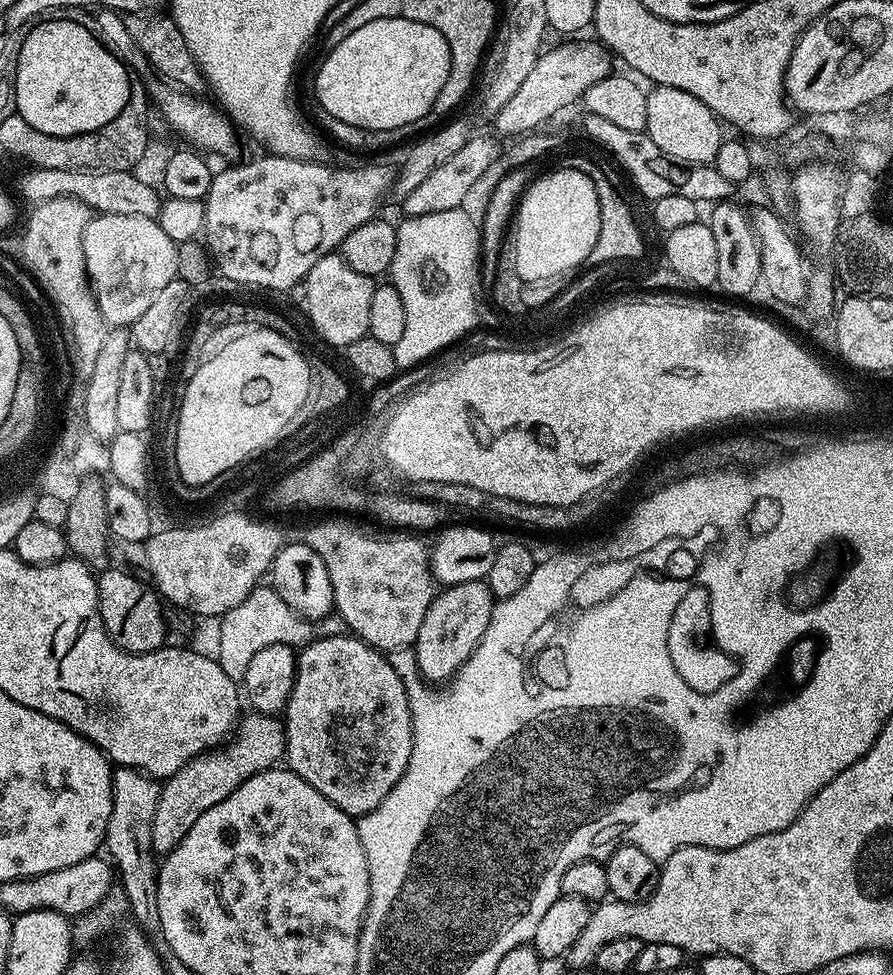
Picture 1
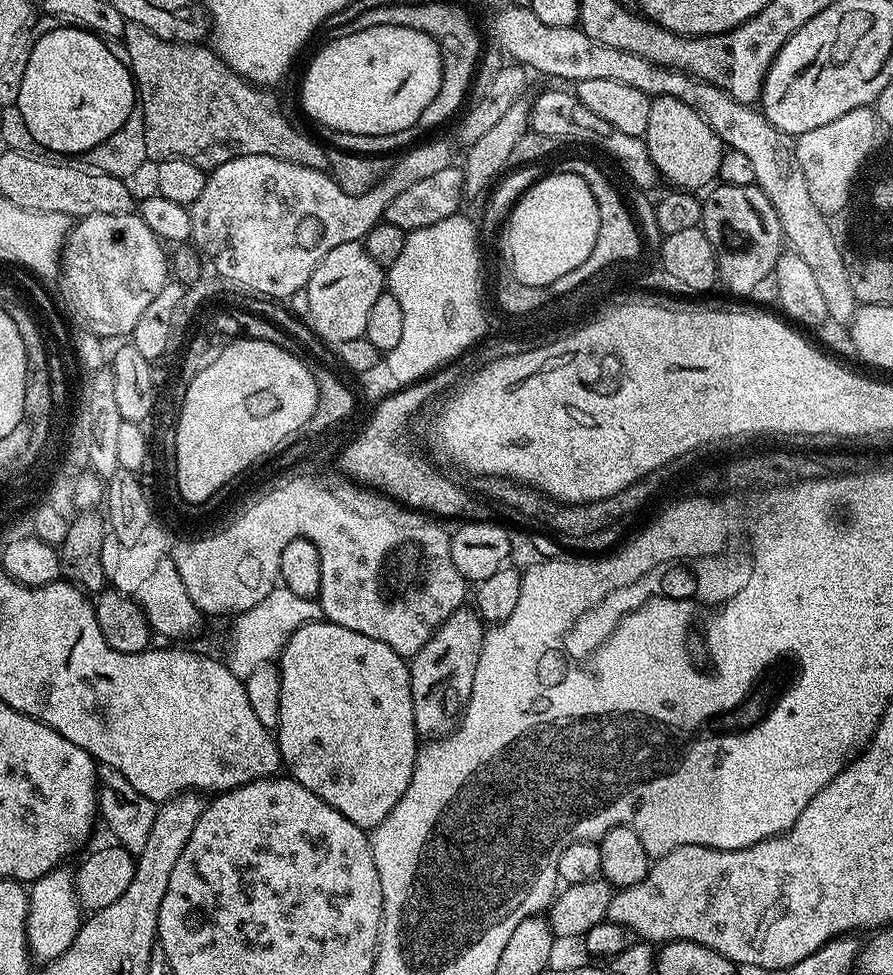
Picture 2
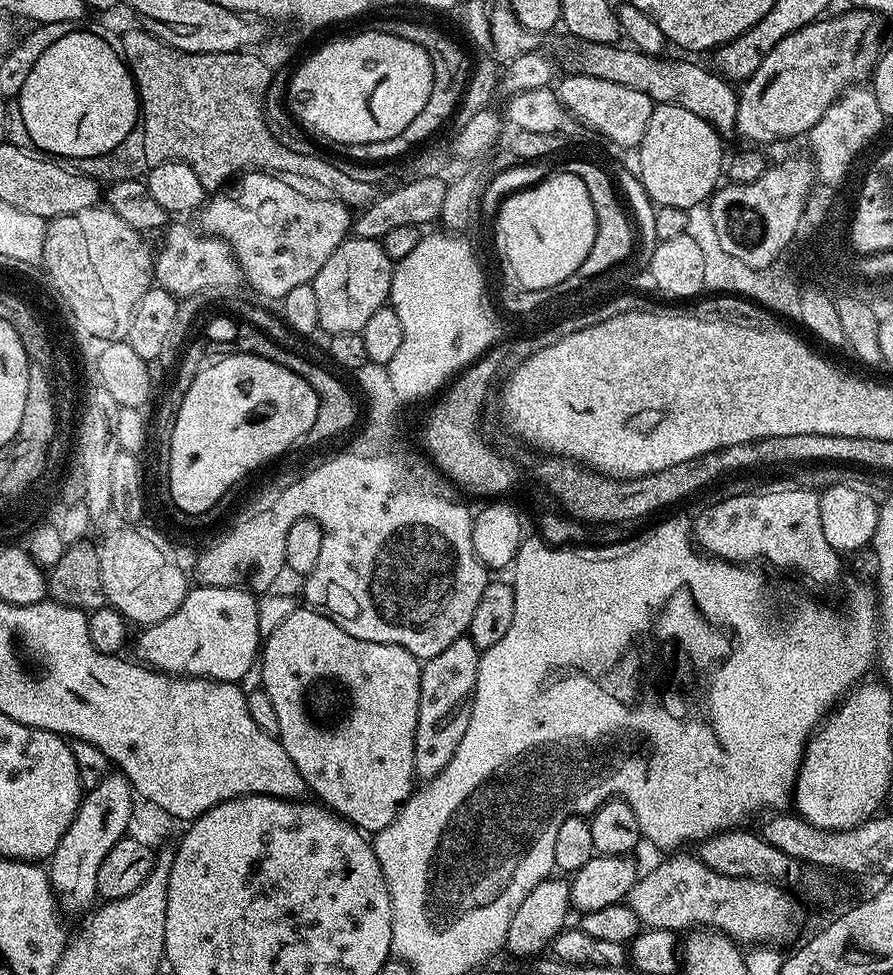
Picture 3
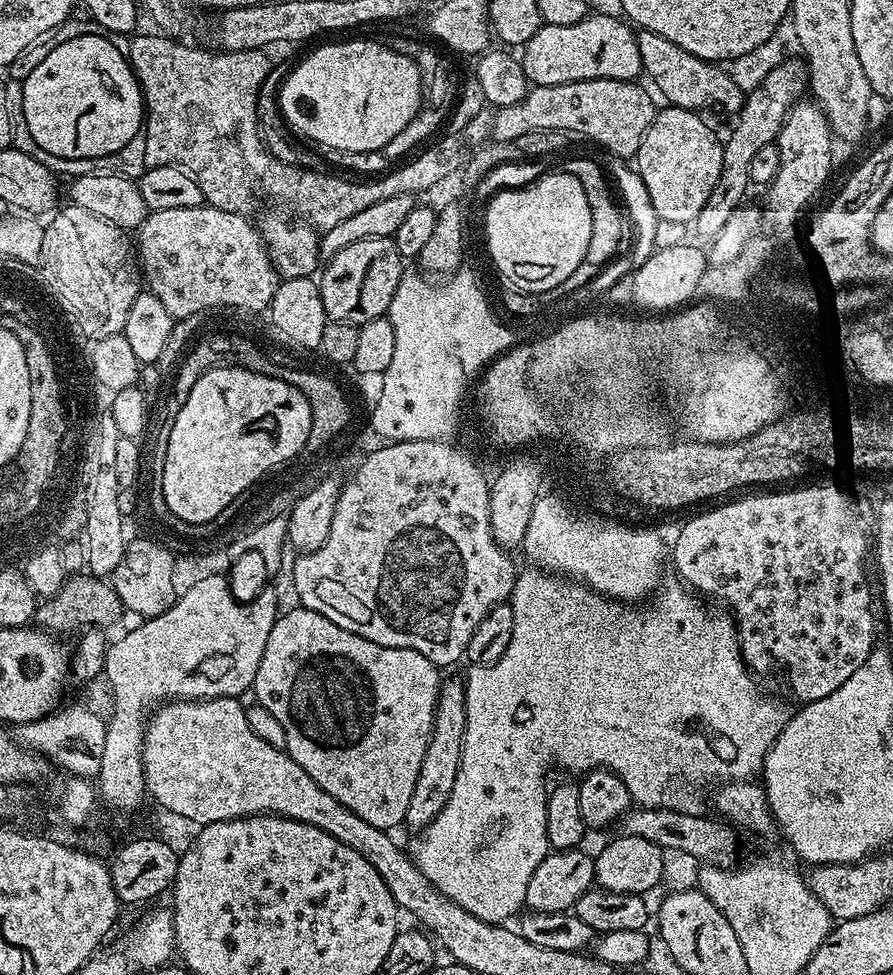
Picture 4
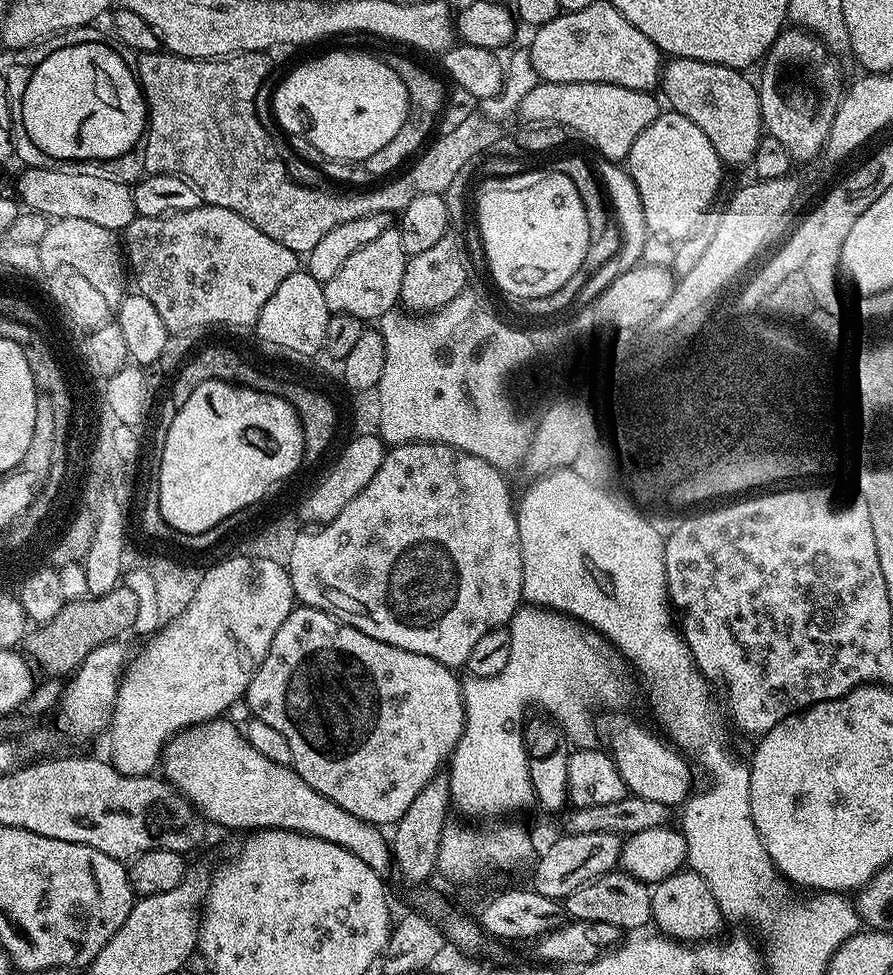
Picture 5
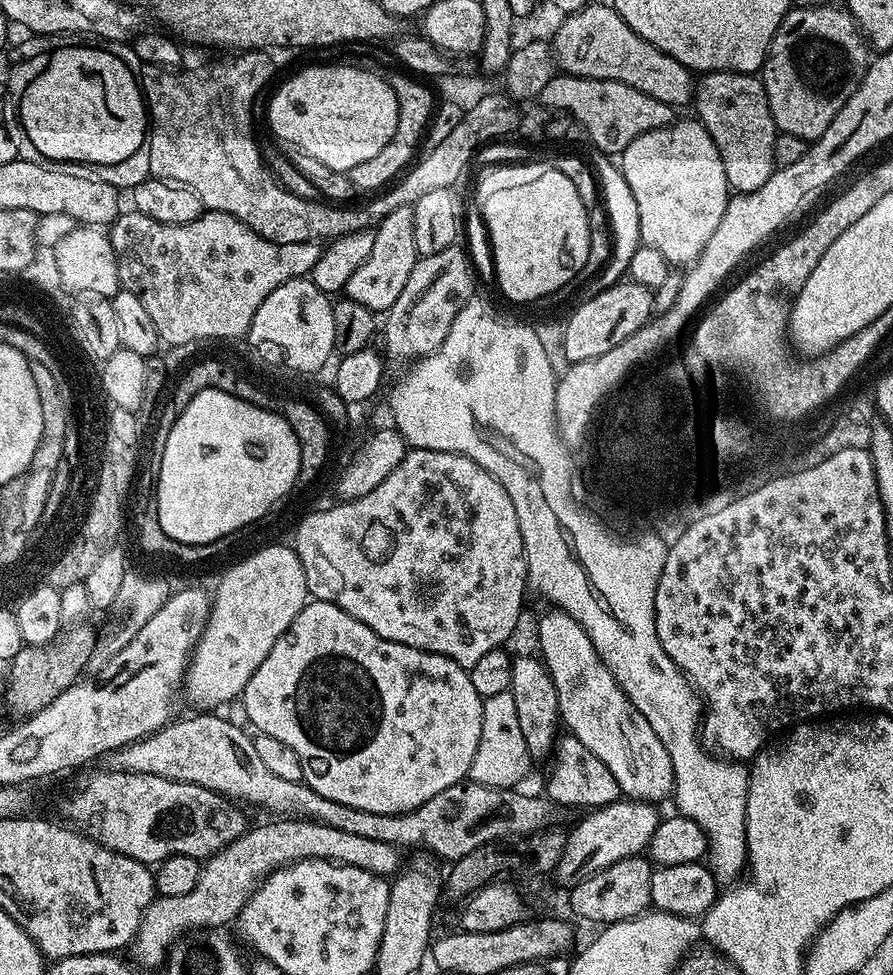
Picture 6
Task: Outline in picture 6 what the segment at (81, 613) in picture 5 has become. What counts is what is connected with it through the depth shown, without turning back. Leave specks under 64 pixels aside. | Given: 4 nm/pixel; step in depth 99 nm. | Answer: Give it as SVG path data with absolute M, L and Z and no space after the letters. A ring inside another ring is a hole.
M72 628L56 637L51 644L30 644L20 649L20 653L16 655L10 662L12 668L8 672L8 689L4 692L4 704L8 707L8 712L12 718L27 718L38 714L38 710L42 710L46 706L50 706L50 702L54 702L54 698L58 698L58 694L62 694L62 690L66 690L71 684L81 679L83 670L92 660L92 654L96 649L96 641L98 639L97 629L92 628Z

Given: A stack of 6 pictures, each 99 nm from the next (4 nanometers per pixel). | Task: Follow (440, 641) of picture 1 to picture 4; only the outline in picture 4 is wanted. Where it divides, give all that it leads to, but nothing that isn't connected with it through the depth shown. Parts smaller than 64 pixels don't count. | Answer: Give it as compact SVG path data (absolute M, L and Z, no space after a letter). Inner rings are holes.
M445 679L440 685L438 702L434 710L434 722L426 755L422 757L422 770L418 770L418 782L414 782L414 794L410 794L410 806L406 806L404 824L423 830L442 810L454 790L454 778L458 778L458 766L462 762L464 735L466 734L466 694L464 680Z

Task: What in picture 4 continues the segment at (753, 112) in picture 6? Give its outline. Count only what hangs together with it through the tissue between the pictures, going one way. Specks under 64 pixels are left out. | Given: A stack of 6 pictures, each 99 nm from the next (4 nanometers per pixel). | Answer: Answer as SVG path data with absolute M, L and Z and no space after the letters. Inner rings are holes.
M643 30L636 32L638 54L642 54L643 75L652 79L651 87L665 96L667 103L673 108L685 108L691 112L709 114L708 112L739 113L744 105L745 89L736 85L736 80L728 72L723 72L719 63L703 60L682 46L674 46L667 38L653 32Z

